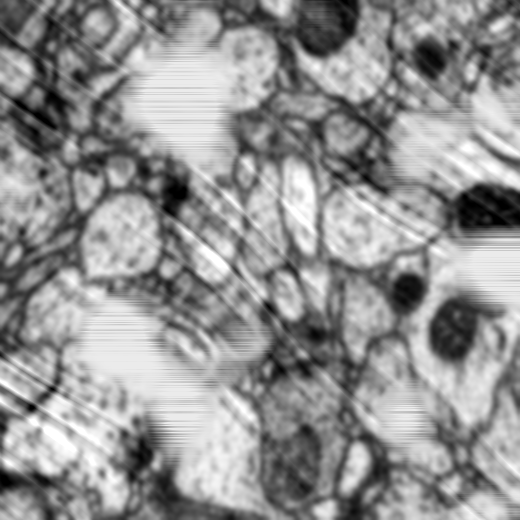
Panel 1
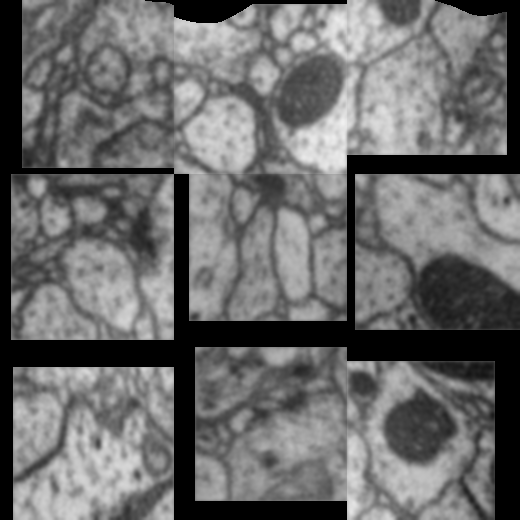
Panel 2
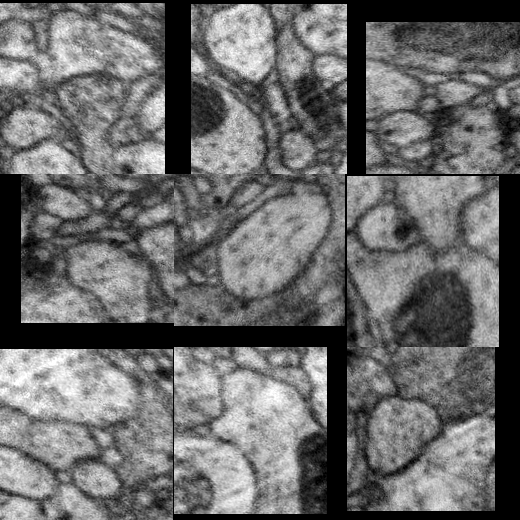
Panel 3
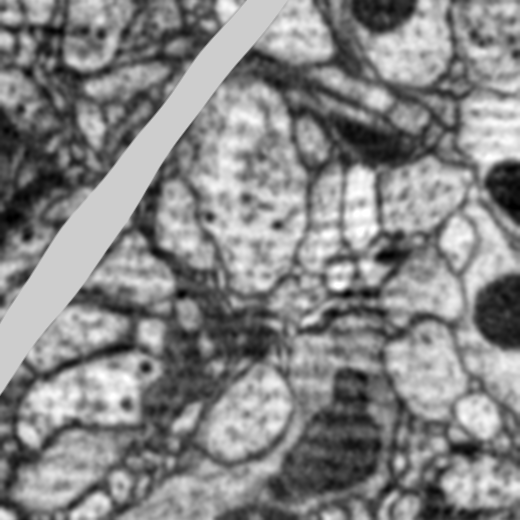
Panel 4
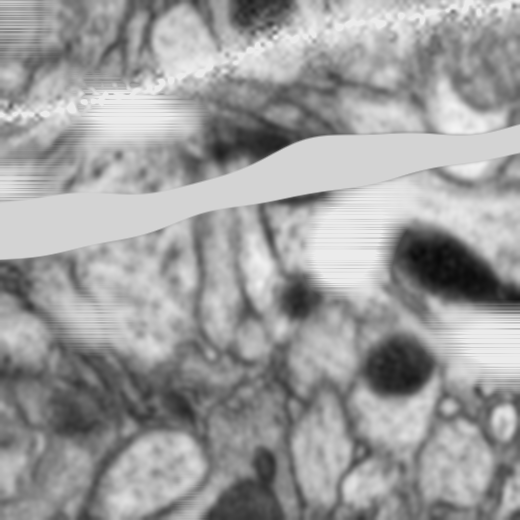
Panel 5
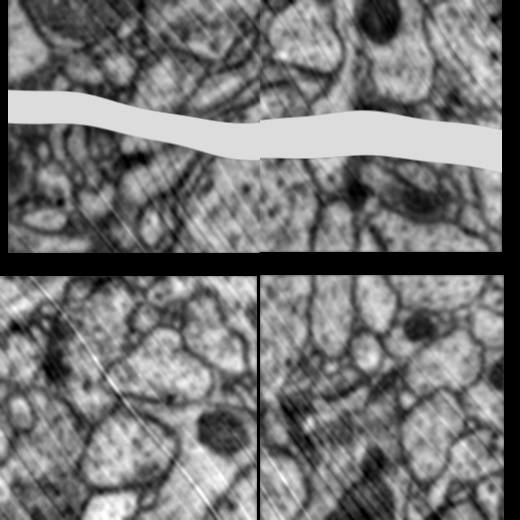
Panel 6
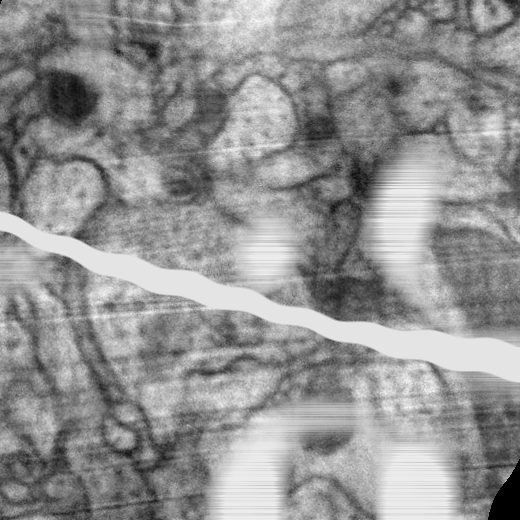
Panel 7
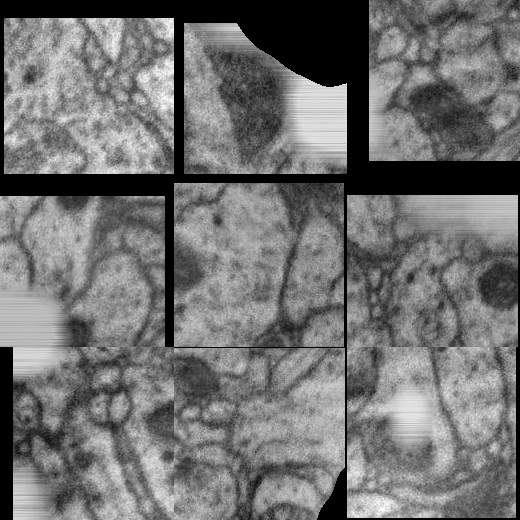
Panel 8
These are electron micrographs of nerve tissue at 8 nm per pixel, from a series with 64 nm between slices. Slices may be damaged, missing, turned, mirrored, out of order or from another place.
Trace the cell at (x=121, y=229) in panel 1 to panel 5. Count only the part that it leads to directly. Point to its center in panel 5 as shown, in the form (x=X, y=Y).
(x=50, y=293)

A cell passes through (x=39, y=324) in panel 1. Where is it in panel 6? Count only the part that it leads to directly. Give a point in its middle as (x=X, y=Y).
(x=162, y=371)

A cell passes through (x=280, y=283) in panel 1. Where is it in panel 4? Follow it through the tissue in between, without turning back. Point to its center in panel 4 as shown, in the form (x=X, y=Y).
(x=337, y=275)

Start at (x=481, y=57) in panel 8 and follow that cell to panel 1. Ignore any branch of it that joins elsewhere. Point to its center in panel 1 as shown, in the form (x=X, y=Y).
(x=365, y=317)

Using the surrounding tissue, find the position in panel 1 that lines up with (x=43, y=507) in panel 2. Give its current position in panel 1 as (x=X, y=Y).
(x=56, y=441)

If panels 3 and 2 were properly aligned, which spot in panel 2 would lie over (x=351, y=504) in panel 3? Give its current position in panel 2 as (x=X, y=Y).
(x=106, y=412)

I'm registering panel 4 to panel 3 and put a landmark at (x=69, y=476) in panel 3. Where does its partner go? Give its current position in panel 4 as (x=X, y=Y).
(x=340, y=250)

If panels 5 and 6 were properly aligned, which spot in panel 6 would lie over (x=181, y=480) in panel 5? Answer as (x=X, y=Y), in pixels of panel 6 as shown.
(x=287, y=507)

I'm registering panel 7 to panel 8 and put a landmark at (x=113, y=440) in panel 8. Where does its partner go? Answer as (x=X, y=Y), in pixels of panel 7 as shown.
(x=102, y=394)

